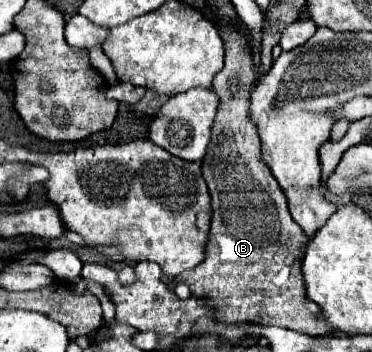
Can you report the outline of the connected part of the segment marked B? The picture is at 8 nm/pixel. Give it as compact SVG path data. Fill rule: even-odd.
M214 17L220 29L220 37L226 45L226 63L222 71L212 81L212 91L218 95L218 113L212 123L212 139L202 159L202 175L208 183L210 197L212 197L212 227L210 239L206 247L206 259L196 269L184 273L176 283L190 283L192 295L200 295L208 299L214 309L216 317L228 323L258 323L258 325L278 325L288 327L308 335L332 335L332 325L320 315L320 307L306 297L306 285L302 277L302 261L300 249L308 241L300 225L290 217L286 197L270 173L268 165L260 159L260 137L256 123L248 115L250 107L250 93L256 87L256 67L252 59L252 49L248 45L246 35L232 25L230 19ZM268 283L268 291L262 287Z

